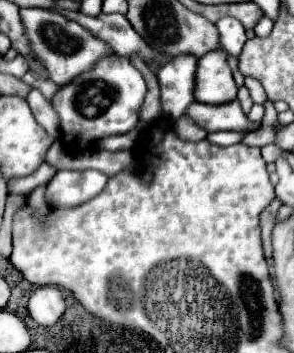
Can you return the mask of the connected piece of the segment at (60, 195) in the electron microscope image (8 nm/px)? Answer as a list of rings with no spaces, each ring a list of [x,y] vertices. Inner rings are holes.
[[[59,171],[47,185],[47,203],[59,207],[77,207],[103,191],[107,177],[99,171]]]

